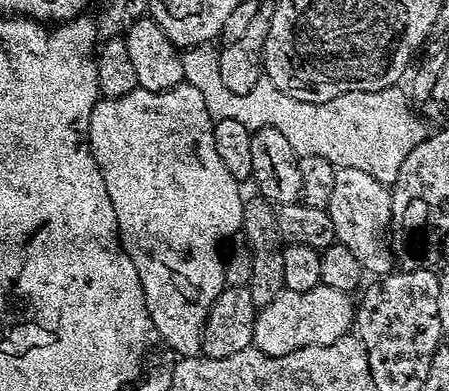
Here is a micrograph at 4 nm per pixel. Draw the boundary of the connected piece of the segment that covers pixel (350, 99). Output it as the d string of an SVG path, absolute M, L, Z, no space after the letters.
M214 43L195 44L182 53L183 79L197 86L205 98L205 106L215 120L233 118L241 126L250 128L276 128L285 134L289 146L297 155L317 154L336 168L365 170L382 184L395 183L401 162L409 158L409 150L429 135L429 127L414 112L412 101L402 87L368 92L346 92L329 102L314 104L289 98L273 82L266 78L259 81L249 94L233 94L225 82L221 82L219 48Z

